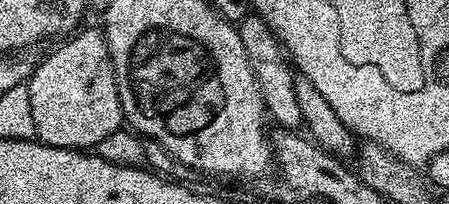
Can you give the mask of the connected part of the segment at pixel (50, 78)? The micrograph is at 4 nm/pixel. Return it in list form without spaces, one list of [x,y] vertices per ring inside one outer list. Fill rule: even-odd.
[[[103,29],[83,30],[61,41],[61,46],[53,54],[39,59],[36,71],[26,83],[26,89],[30,92],[30,116],[34,116],[36,138],[48,146],[88,152],[99,147],[100,142],[106,140],[106,136],[121,129],[124,110],[120,106],[116,73],[112,67],[108,40],[104,37]]]

